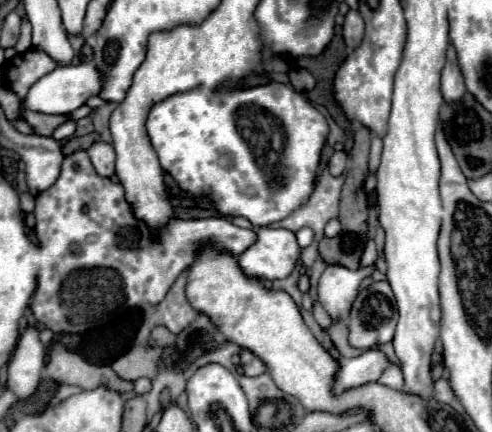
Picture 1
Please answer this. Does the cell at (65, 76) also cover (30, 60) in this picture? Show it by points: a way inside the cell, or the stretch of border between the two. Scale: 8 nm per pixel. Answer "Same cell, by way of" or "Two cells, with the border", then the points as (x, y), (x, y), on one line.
Two cells, with the border (20, 102), (25, 100), (29, 89), (39, 79), (42, 79), (57, 68)

